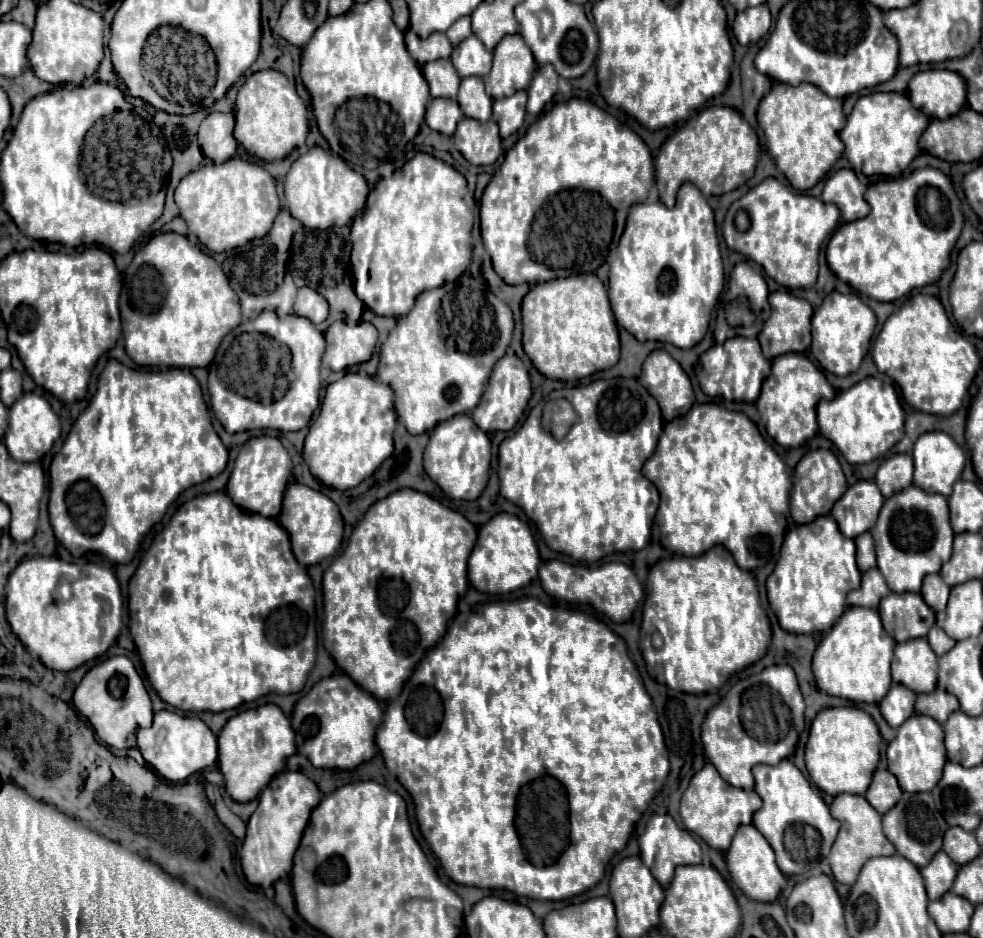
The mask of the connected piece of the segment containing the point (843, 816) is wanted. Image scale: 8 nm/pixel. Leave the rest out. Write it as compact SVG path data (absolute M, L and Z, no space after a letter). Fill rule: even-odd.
M857 794L835 796L831 802L831 814L841 822L839 834L837 834L831 854L829 854L829 864L831 864L833 876L837 882L851 886L851 884L855 884L855 880L867 860L871 860L875 856L893 856L895 854L895 846L885 838L885 834L881 830L881 814L875 812L875 808L871 808L871 804L867 804L865 796L857 796Z

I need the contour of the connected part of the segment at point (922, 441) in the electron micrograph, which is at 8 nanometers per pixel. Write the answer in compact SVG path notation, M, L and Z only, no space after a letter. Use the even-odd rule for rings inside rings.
M927 432L917 438L913 448L915 476L913 484L925 492L951 494L965 466L963 448L945 432Z

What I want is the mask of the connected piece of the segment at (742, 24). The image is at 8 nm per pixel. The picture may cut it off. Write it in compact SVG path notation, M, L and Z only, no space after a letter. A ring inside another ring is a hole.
M761 4L761 6L753 6L753 8L739 12L735 16L731 30L733 30L737 42L745 46L745 44L755 42L761 36L765 36L769 32L769 28L771 28L771 14L769 14L767 4Z

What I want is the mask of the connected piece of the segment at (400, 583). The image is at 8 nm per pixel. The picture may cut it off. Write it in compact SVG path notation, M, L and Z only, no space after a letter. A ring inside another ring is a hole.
M401 488L401 490L393 492L393 494L389 494L387 498L375 502L365 512L365 516L359 520L357 528L349 536L347 548L339 556L335 556L333 562L331 562L331 566L325 570L325 574L323 574L323 598L325 598L323 646L333 656L335 664L341 670L345 670L351 676L351 680L355 680L363 690L367 690L369 694L373 694L377 700L393 700L393 698L397 698L399 692L401 692L401 688L403 688L403 684L405 684L405 680L411 676L415 664L443 636L443 632L447 628L447 620L455 614L457 602L459 602L459 598L463 594L466 594L469 586L467 578L467 556L471 554L471 548L475 544L475 536L477 536L477 526L473 526L459 512L443 506L441 502L437 502L435 498L431 498L429 494L423 494L423 492L417 492L417 490L411 490L411 488Z

